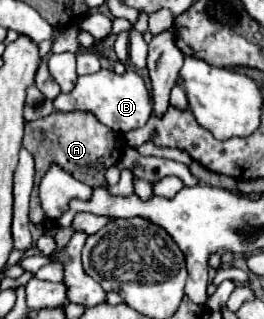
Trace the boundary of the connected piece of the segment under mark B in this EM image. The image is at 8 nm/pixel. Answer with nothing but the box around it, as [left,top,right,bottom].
[53,65,151,133]

